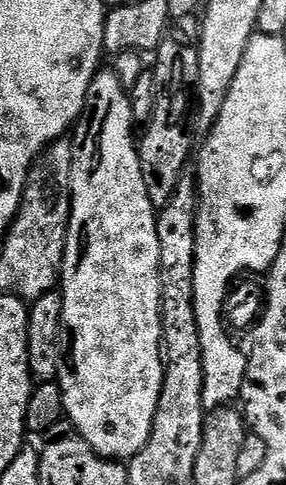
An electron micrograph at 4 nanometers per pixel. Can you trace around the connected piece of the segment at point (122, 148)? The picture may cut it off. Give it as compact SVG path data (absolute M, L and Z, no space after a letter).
M100 71L89 83L87 102L83 114L73 126L73 140L71 141L71 218L67 224L67 242L63 256L61 270L61 296L63 310L61 311L61 327L59 328L59 375L57 384L63 396L63 412L70 428L93 447L99 456L120 463L130 462L151 434L153 415L157 411L157 403L163 386L163 336L161 335L161 317L159 303L161 291L157 283L157 263L161 249L157 243L157 223L155 222L157 210L153 203L149 203L149 195L145 191L145 179L139 162L139 150L136 138L131 138L131 101L128 90L121 87L113 71Z

